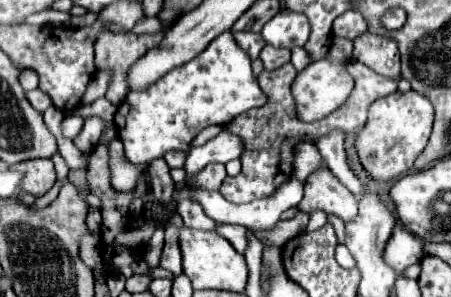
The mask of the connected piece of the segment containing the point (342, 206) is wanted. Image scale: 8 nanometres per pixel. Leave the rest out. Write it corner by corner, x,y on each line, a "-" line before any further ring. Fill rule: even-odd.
328,168
314,172
306,186
304,186
304,198
298,204
300,212
310,212
310,208
320,208
328,214
334,214
342,218
344,222
352,222
358,214
358,202
356,198
328,172

